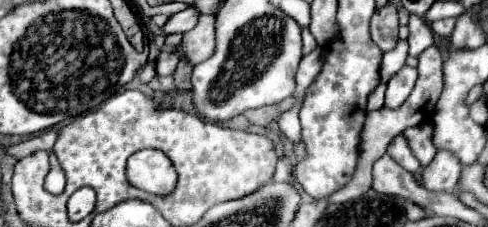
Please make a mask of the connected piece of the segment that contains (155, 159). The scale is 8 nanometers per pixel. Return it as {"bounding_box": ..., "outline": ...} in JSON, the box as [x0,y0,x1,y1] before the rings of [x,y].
{"bounding_box":[128,149,176,195],"outline":[[[142,149],[128,159],[128,181],[154,195],[166,195],[174,189],[176,171],[172,161],[158,149]]]}

